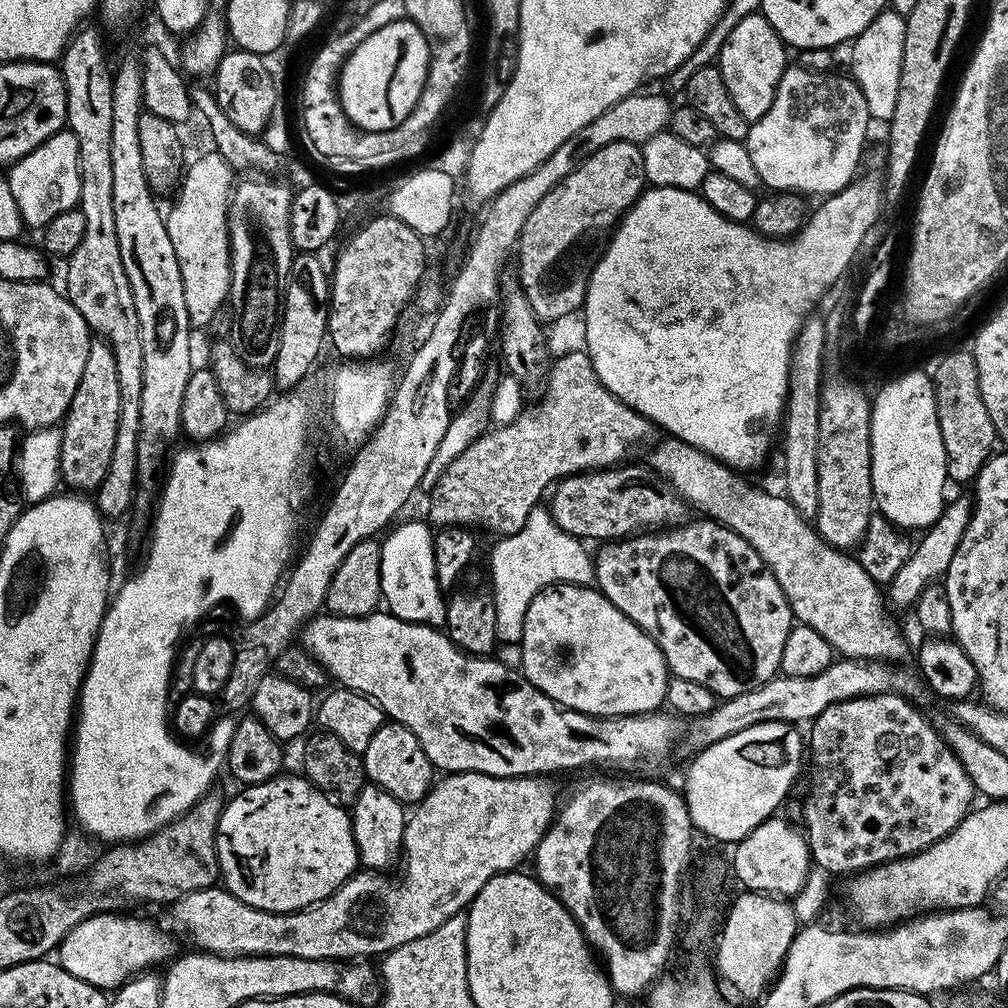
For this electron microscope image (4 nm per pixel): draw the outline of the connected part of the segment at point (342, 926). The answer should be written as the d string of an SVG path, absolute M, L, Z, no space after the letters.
M453 772L441 775L433 783L431 790L407 813L404 822L404 846L402 849L402 868L404 864L404 873L397 880L387 880L389 877L382 872L357 870L348 881L342 886L338 886L338 890L334 890L334 894L330 894L325 900L319 900L316 904L299 908L296 912L267 912L266 910L258 910L233 895L229 895L227 897L228 904L224 904L225 893L223 891L220 891L221 893L216 892L217 889L215 887L203 888L202 890L194 890L190 894L186 894L181 900L176 900L170 905L167 909L167 927L175 930L177 933L180 931L182 935L188 936L189 942L192 943L189 945L195 946L201 952L213 952L215 956L293 956L294 958L334 960L337 962L356 962L361 958L372 958L368 956L376 956L375 958L383 957L384 953L394 950L406 942L414 942L414 938L422 938L426 934L430 934L430 930L438 930L438 926L442 926L442 922L446 922L446 918L461 915L467 909L468 905L471 904L473 898L476 897L478 890L482 890L482 886L486 886L486 882L490 882L490 878L494 878L503 872L519 869L523 865L520 863L527 856L529 859L535 853L538 842L546 834L548 827L552 825L558 811L556 788L548 780L551 779L545 778L543 775L491 776L490 774L482 774L481 772Z

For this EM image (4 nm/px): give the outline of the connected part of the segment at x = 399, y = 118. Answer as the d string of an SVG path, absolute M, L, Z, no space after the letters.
M410 19L390 22L390 26L382 26L382 30L370 34L370 38L366 38L366 42L362 42L362 46L358 46L354 54L350 54L350 58L344 63L344 69L340 72L338 95L348 121L366 132L393 131L408 117L410 110L414 110L428 77L429 62L428 39Z

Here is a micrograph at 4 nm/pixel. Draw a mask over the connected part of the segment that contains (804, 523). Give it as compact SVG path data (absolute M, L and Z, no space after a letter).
M665 435L664 440L657 439L651 445L652 453L646 459L647 467L662 477L685 503L695 506L705 517L718 524L734 530L754 550L758 550L758 558L766 562L770 574L778 578L778 586L782 586L782 594L786 594L786 602L790 606L793 617L799 623L810 626L810 630L818 630L826 642L830 642L833 653L849 660L883 660L900 662L908 652L908 644L900 633L900 628L884 613L886 596L881 585L866 574L859 559L847 551L830 546L820 537L819 532L804 515L791 504L784 494L775 496L772 492L763 492L742 480L733 469L714 458L709 452L703 452L698 446L690 446L690 442L682 442L676 436Z

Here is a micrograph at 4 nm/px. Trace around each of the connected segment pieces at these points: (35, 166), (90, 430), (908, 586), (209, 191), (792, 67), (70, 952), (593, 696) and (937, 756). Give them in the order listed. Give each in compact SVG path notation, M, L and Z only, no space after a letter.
M67 130L55 132L46 142L39 144L30 154L26 154L7 169L10 194L14 194L14 202L20 211L20 217L29 229L42 230L58 214L77 207L80 203L80 163L78 162L78 138Z
M93 339L90 354L86 354L86 366L82 369L82 382L78 382L78 390L74 390L74 398L59 429L60 479L65 485L73 484L77 493L95 493L102 478L106 478L106 470L110 470L110 458L114 458L114 438L118 438L121 402L114 350L110 350L107 340Z
M969 495L968 497L960 496L953 501L951 499L945 505L943 514L921 535L923 537L920 542L915 543L909 560L898 570L898 574L889 583L888 598L891 603L893 601L898 606L911 607L926 585L935 583L943 577L950 562L953 561L957 546L961 544L962 536L973 511L974 504Z
M209 150L205 156L187 165L178 184L180 197L172 209L167 209L166 219L170 242L174 242L174 254L178 254L178 266L182 270L182 290L186 294L186 310L194 326L205 326L215 312L229 299L232 290L232 247L228 237L228 206L234 191L234 171L222 158L222 154Z
M790 64L784 69L770 110L766 110L760 120L751 121L746 141L750 159L764 188L772 188L777 193L818 194L824 198L848 187L857 177L860 145L866 140L872 119L859 85L851 77L837 74L811 72L799 64Z
M112 912L89 914L66 934L58 949L58 964L74 974L74 978L82 978L82 982L90 982L95 988L115 990L133 976L156 966L152 964L171 961L178 952L171 935L167 927L159 928L154 921L140 916L115 916Z
M559 583L543 588L526 610L523 648L525 678L562 708L591 716L644 716L668 699L670 673L662 650L595 587Z
M892 694L859 696L858 698L850 698L846 702L834 702L834 706L826 706L826 710L822 710L822 714L818 714L816 719L811 721L810 764L812 760L812 772L816 775L816 792L810 793L804 800L802 828L806 833L811 863L822 866L823 869L831 872L833 877L847 878L857 872L864 872L867 868L876 868L879 864L887 864L890 860L902 860L906 856L926 850L934 842L946 838L946 834L953 832L973 807L972 780L966 774L962 762L940 735L937 725L931 724L912 703L911 699Z

